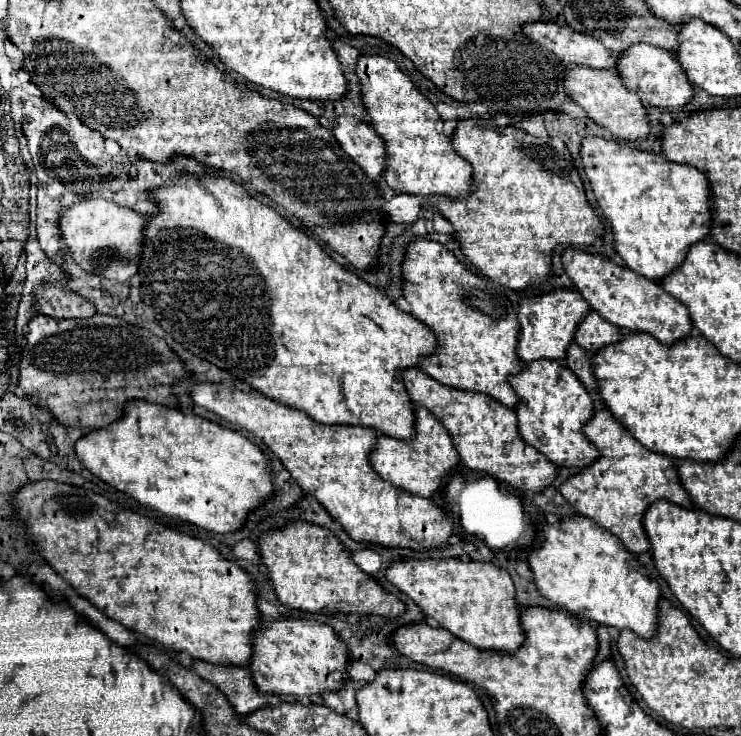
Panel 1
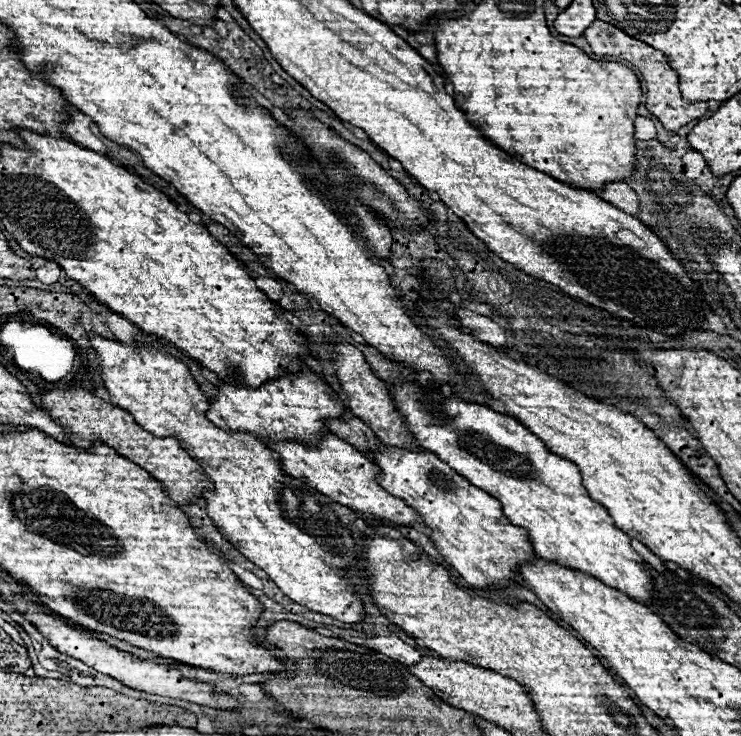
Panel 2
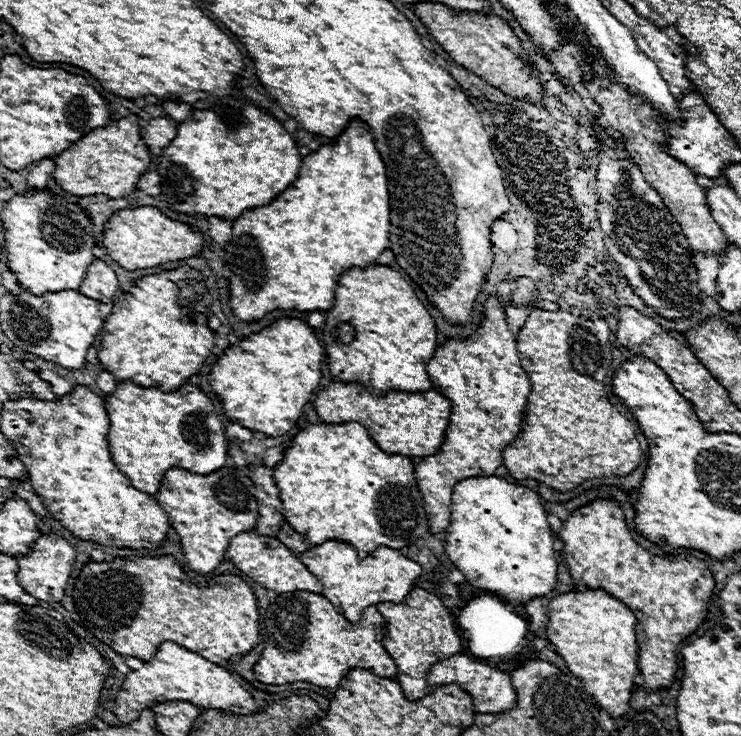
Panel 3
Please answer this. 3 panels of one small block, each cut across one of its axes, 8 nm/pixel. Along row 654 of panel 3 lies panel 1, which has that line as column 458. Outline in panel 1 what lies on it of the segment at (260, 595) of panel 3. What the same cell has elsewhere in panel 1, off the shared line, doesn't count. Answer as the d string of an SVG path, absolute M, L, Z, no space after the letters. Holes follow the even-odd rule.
M418 238L410 244L404 260L404 298L412 306L412 316L424 322L438 338L434 354L422 360L420 368L444 386L482 392L500 404L514 408L518 396L508 382L510 374L524 370L516 354L518 346L518 302L522 294L512 292L470 270L438 242Z

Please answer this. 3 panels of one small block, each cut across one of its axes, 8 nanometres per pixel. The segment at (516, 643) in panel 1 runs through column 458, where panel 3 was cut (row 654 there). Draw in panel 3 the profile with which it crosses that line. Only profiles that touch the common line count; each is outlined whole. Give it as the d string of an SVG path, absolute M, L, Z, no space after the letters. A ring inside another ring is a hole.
M602 590L560 594L548 606L546 632L568 670L584 682L586 692L594 696L612 718L626 716L632 710L630 698L640 676L636 618L622 602L602 594Z

